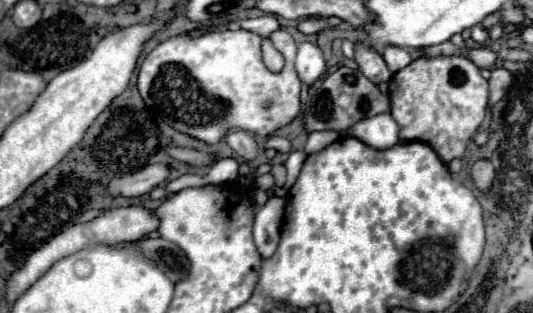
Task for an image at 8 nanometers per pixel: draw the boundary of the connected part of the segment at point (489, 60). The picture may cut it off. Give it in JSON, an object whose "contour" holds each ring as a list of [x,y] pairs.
{"contour":[[[473,48],[473,50],[469,50],[469,58],[479,68],[487,68],[487,70],[491,70],[495,64],[495,52],[491,52],[489,48]]]}

